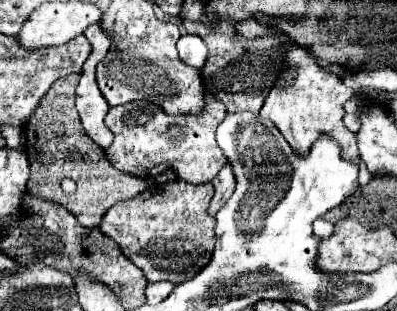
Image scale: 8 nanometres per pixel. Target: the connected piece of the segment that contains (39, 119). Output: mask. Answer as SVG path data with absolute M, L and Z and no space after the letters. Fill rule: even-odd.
M79 74L59 78L41 98L39 106L35 108L35 112L31 114L25 126L25 136L27 136L25 152L31 162L31 178L27 182L27 192L45 200L61 202L69 212L73 212L79 218L83 226L93 228L99 226L103 214L113 204L135 198L147 188L147 182L143 178L135 178L111 168L111 164L103 154L103 148L99 148L85 134L75 110L77 82L79 82ZM63 178L71 178L77 182L75 194L65 194L61 190L59 182Z

